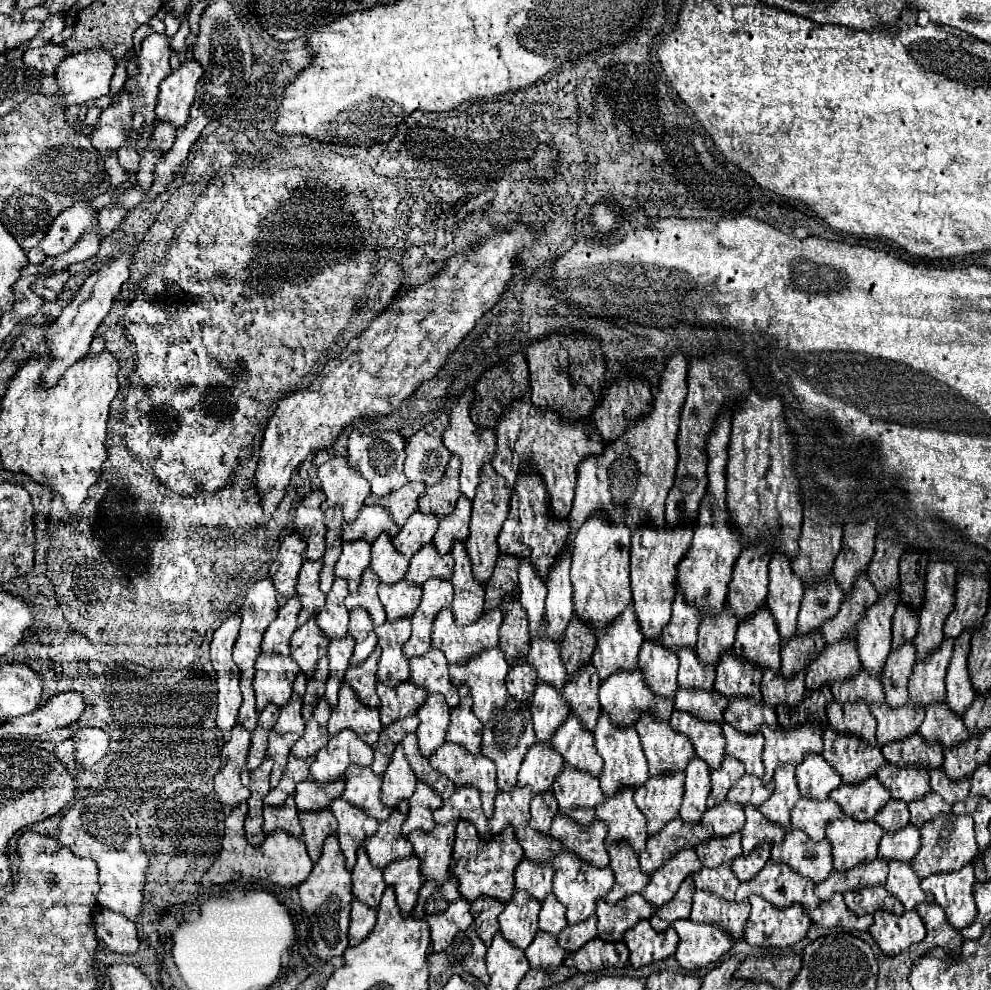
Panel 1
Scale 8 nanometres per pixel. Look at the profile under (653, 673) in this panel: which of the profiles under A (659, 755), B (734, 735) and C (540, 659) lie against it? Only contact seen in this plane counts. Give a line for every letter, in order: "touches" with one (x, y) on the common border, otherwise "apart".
A: apart
B: apart
C: apart

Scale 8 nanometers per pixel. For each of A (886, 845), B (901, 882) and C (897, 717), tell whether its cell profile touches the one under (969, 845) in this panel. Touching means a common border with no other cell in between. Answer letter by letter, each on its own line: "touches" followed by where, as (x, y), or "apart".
A: touches (919, 846)
B: touches (914, 870)
C: apart

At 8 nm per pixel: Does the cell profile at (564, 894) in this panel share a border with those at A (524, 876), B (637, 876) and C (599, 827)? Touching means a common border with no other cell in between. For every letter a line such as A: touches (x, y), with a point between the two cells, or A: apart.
A: touches (553, 876)
B: touches (614, 880)
C: touches (584, 858)

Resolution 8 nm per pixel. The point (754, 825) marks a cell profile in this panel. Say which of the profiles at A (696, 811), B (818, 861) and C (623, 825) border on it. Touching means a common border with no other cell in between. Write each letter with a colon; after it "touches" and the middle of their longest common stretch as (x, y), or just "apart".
A: apart
B: touches (781, 840)
C: apart

